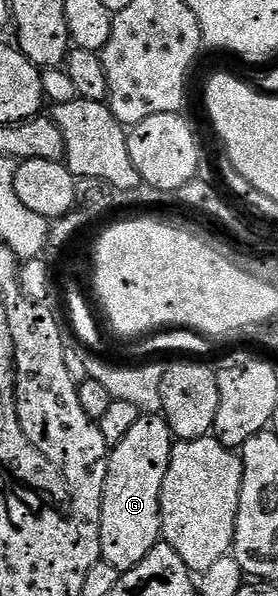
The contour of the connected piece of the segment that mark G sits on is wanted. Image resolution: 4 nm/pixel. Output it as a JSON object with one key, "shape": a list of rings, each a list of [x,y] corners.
{"shape":[[[158,413],[141,415],[137,424],[130,429],[111,450],[107,459],[107,474],[101,499],[101,560],[109,567],[117,567],[120,574],[128,573],[153,547],[158,545],[163,532],[163,516],[159,513],[161,487],[165,483],[165,471],[169,471],[173,434],[169,423]]]}

